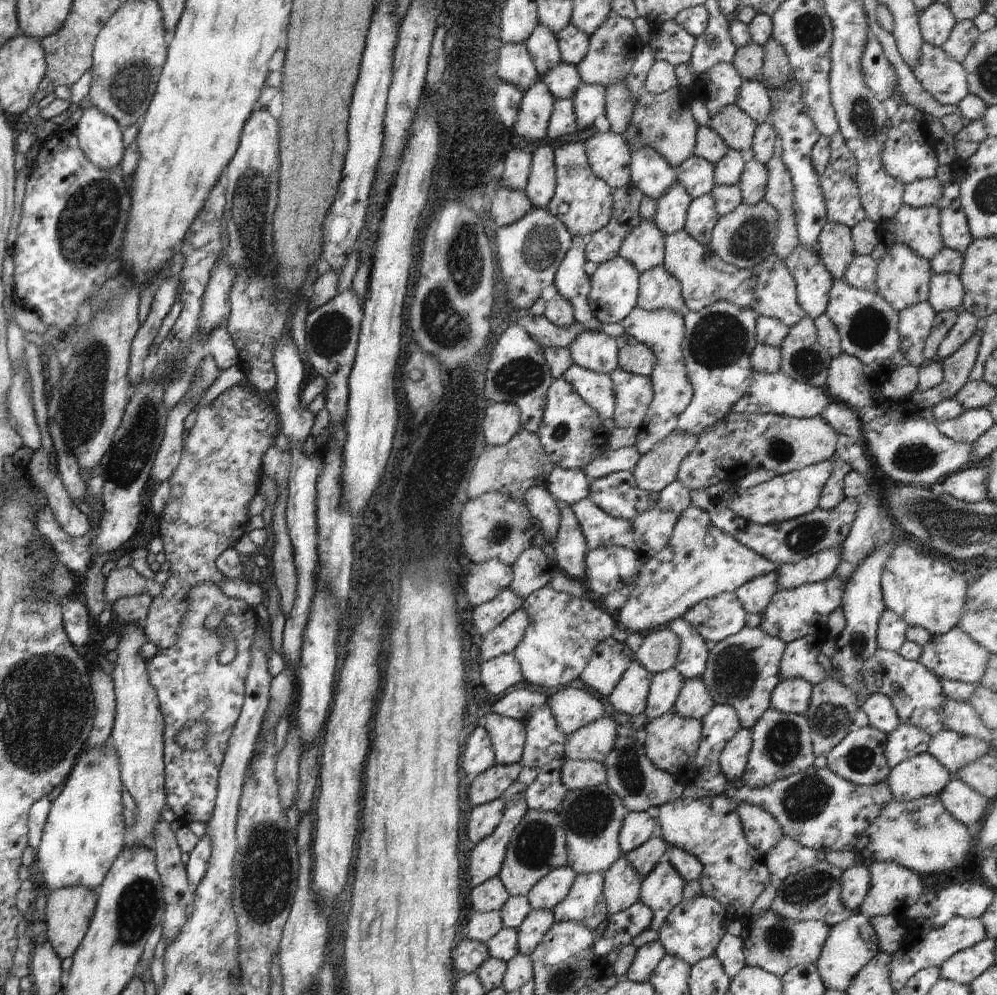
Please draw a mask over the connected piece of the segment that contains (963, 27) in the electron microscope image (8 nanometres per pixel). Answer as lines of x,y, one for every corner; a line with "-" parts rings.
957,21
948,40
940,47
952,60
962,64
979,36
980,32
972,21

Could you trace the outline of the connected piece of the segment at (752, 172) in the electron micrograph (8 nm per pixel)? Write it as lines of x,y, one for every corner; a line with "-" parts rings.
756,159
746,162
743,174
737,182
743,202
753,205
764,199
767,180
768,171
761,162

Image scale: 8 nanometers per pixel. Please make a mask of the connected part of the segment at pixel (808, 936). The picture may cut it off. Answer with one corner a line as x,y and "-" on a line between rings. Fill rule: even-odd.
768,910
758,919
750,918
744,923
740,938
743,940
746,964
763,968
779,977
795,966
816,964
830,927
822,921
780,919

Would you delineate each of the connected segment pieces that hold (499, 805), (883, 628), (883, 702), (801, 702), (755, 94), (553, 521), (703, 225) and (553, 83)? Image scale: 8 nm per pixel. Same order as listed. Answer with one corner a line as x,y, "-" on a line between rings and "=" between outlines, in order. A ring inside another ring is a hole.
501,798
472,807
468,814
468,824
466,824
466,836
470,838
470,842
478,844
483,838
494,832
502,820
504,807
505,802
=
884,609
877,626
877,646
887,651
898,652
907,641
905,637
907,624
890,609
=
883,694
868,695
868,698
862,703
861,709
866,712
869,724
886,734
890,734
900,724
891,698
=
804,679
780,680
773,688
770,707
783,713
805,715
810,708
813,684
=
743,80
735,105
743,110
757,125
768,122
771,100
764,84
=
540,486
526,491
523,502
534,518
539,520
544,538
554,543
559,531
561,513
556,499
544,486
=
705,194
692,199
690,206
687,208
687,217
683,229
700,244
708,245
719,217
712,195
=
561,62
552,67
540,81
544,81
552,96
558,100
572,99
578,87
583,83
577,65

